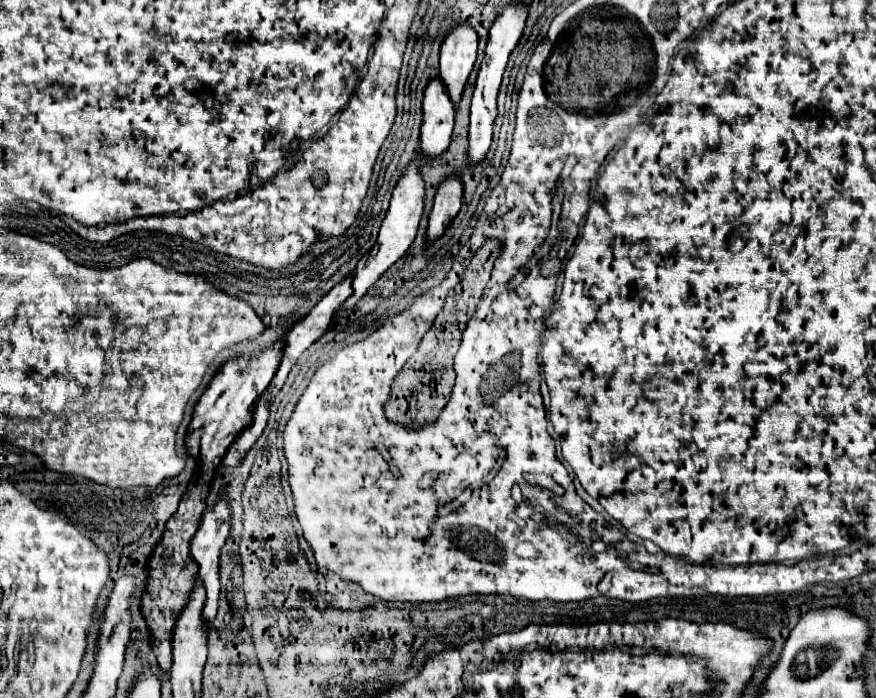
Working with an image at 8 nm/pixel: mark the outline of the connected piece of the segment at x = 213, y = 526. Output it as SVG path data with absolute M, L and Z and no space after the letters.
M223 499L207 513L203 513L201 525L191 539L191 555L193 561L199 565L199 579L207 589L207 601L203 607L205 623L211 623L217 613L219 601L219 553L229 537L229 509Z

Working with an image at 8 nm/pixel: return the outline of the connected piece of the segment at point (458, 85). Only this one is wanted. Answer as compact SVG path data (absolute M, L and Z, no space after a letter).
M467 23L453 25L441 45L439 77L447 85L449 97L457 105L461 91L467 83L467 77L475 65L477 57L477 35L475 29Z

